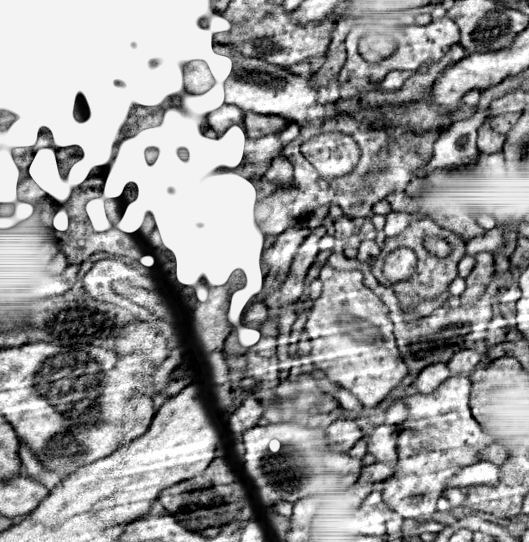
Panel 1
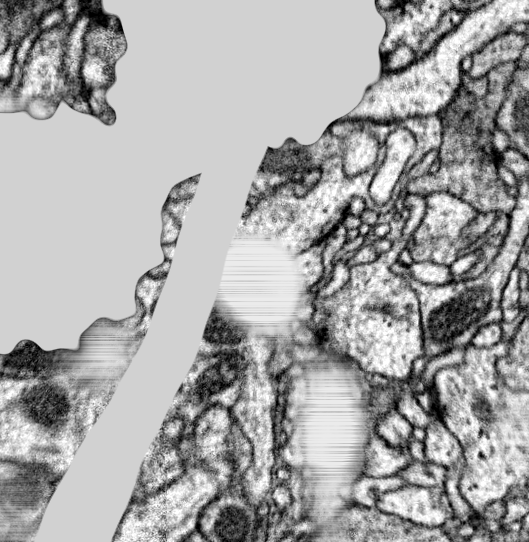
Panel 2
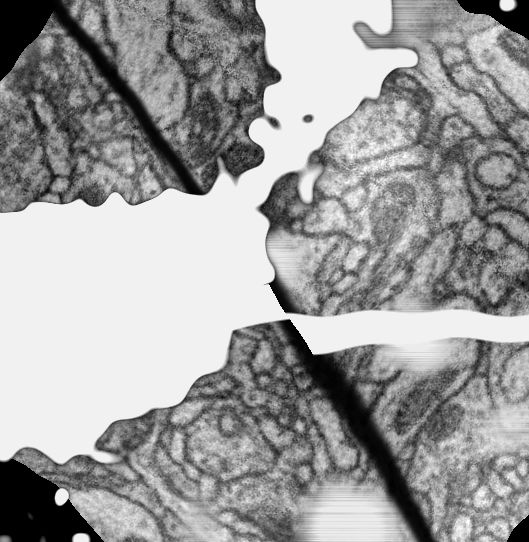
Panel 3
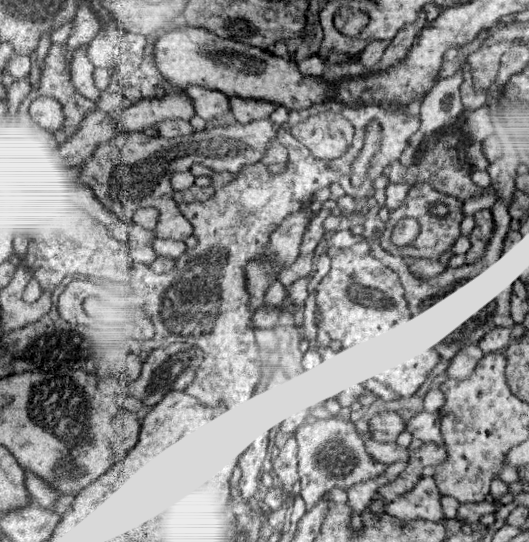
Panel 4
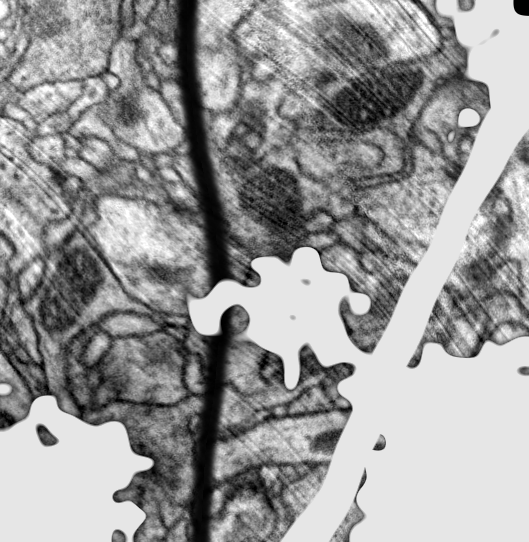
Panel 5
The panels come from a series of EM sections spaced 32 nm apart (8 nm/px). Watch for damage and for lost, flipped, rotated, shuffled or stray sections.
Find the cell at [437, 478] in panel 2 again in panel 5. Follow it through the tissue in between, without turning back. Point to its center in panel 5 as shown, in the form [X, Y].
[57, 122]

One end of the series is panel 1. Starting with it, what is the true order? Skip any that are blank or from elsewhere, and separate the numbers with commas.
1, 4, 3, 5, 2

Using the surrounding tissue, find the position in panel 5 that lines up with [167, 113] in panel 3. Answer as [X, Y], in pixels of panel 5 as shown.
[212, 94]

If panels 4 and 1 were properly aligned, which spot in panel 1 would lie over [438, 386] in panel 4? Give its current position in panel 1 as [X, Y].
[399, 400]

